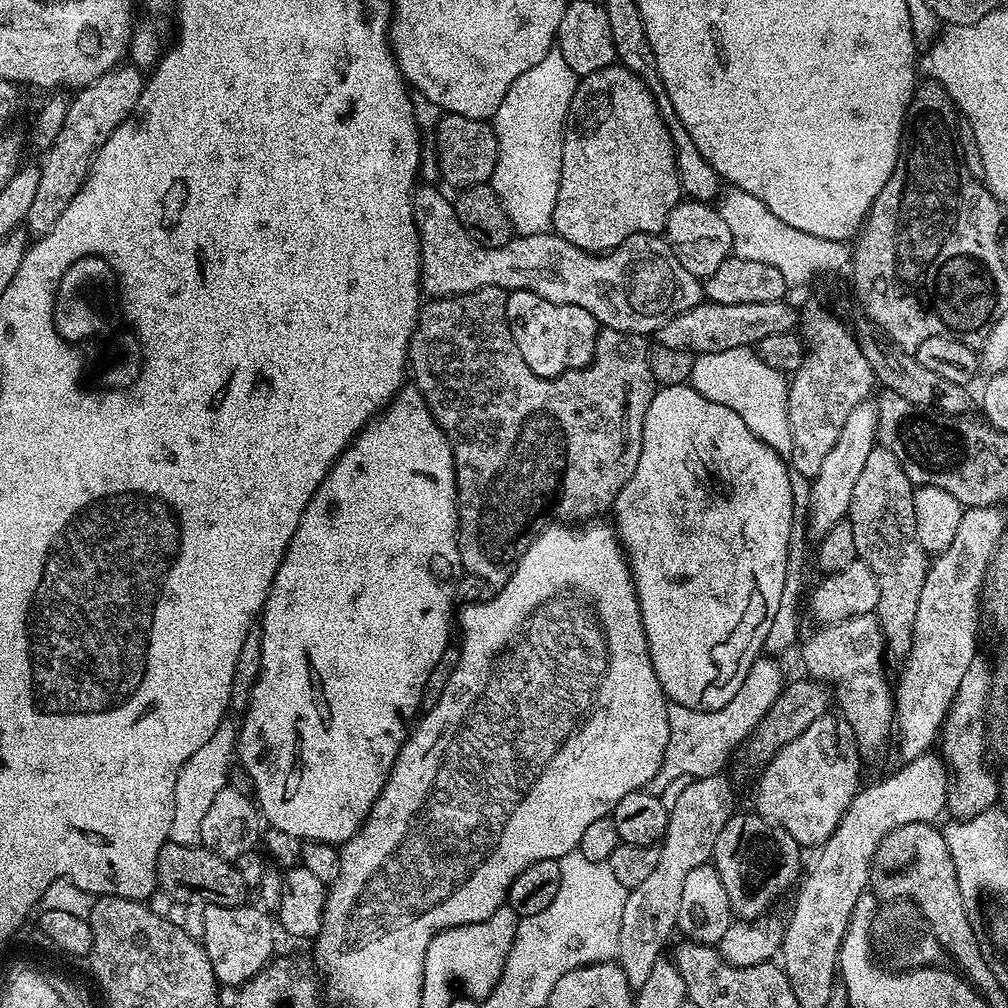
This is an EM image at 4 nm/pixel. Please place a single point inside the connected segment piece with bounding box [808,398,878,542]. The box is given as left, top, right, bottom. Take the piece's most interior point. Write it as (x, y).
(832, 487)

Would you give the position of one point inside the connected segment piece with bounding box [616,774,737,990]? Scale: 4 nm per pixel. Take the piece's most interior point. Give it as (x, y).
(695, 819)

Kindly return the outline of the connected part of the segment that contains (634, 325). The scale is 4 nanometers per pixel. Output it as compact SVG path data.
M436 186L417 187L412 194L412 209L414 210L414 222L416 229L420 232L420 286L421 289L429 297L445 297L466 295L468 292L477 291L482 287L500 287L505 290L523 290L525 292L533 292L538 294L538 298L546 298L546 302L558 302L559 304L573 304L574 306L582 306L582 310L586 310L596 319L597 325L613 328L614 330L622 330L623 332L638 332L641 334L655 333L660 325L666 320L671 320L673 316L680 316L686 310L690 310L695 304L701 303L702 300L702 284L697 276L690 274L690 270L686 270L686 266L682 266L682 262L678 262L678 258L674 258L674 250L668 245L667 239L661 238L656 234L643 232L642 234L634 234L630 238L626 238L626 242L622 242L619 248L612 249L607 254L593 254L591 252L583 252L578 246L574 246L570 242L566 242L566 238L557 236L555 231L539 232L538 234L530 234L529 236L513 235L510 242L506 242L497 248L488 248L484 244L478 243L472 235L464 227L464 223L458 218L456 213L456 205L451 199L447 200Z

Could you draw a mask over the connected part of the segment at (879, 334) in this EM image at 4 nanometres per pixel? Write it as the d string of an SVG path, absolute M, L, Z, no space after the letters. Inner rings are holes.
M860 318L860 321L854 324L854 331L862 354L866 354L866 362L870 362L875 383L881 389L902 394L902 398L906 398L906 402L910 402L915 408L935 410L945 416L959 416L973 411L972 396L965 385L949 382L947 378L926 370L926 366L922 366L922 362L918 362L913 353L905 352L897 346L894 338L887 336L875 322Z

